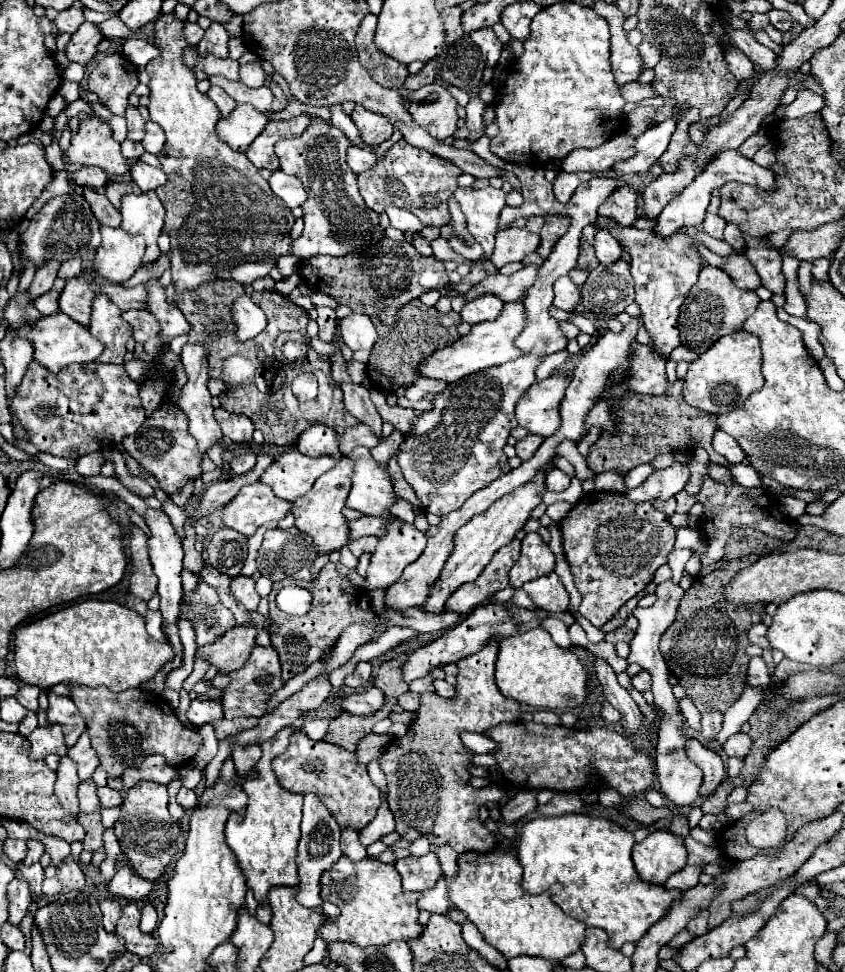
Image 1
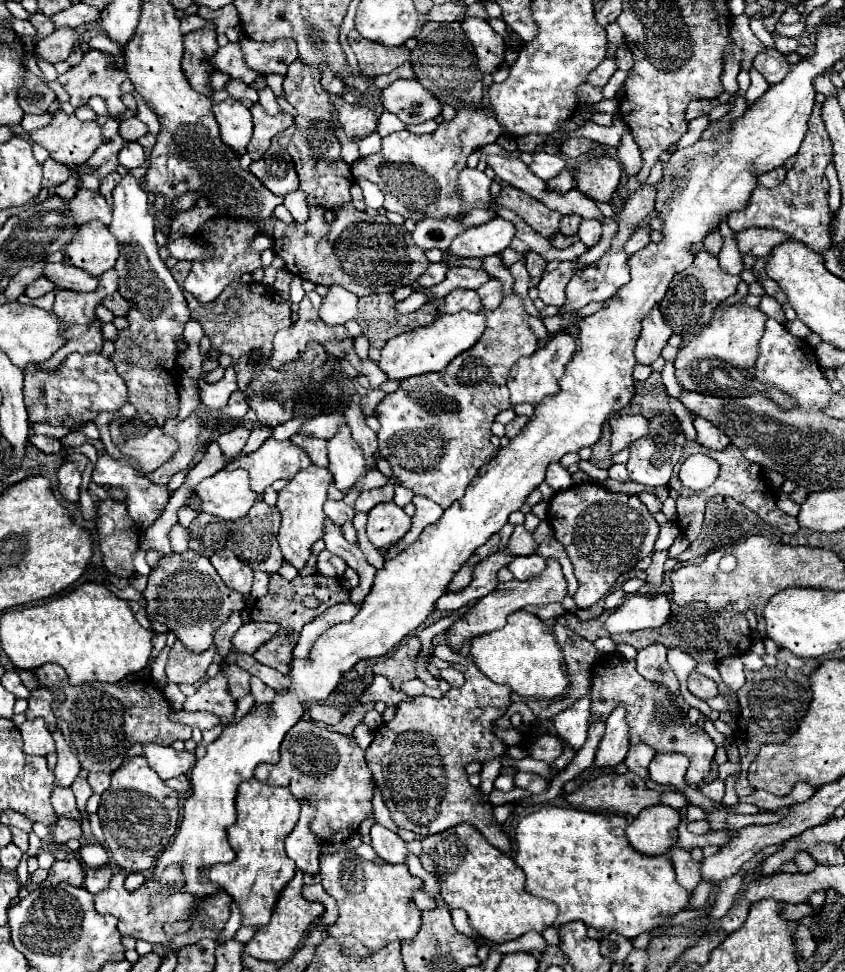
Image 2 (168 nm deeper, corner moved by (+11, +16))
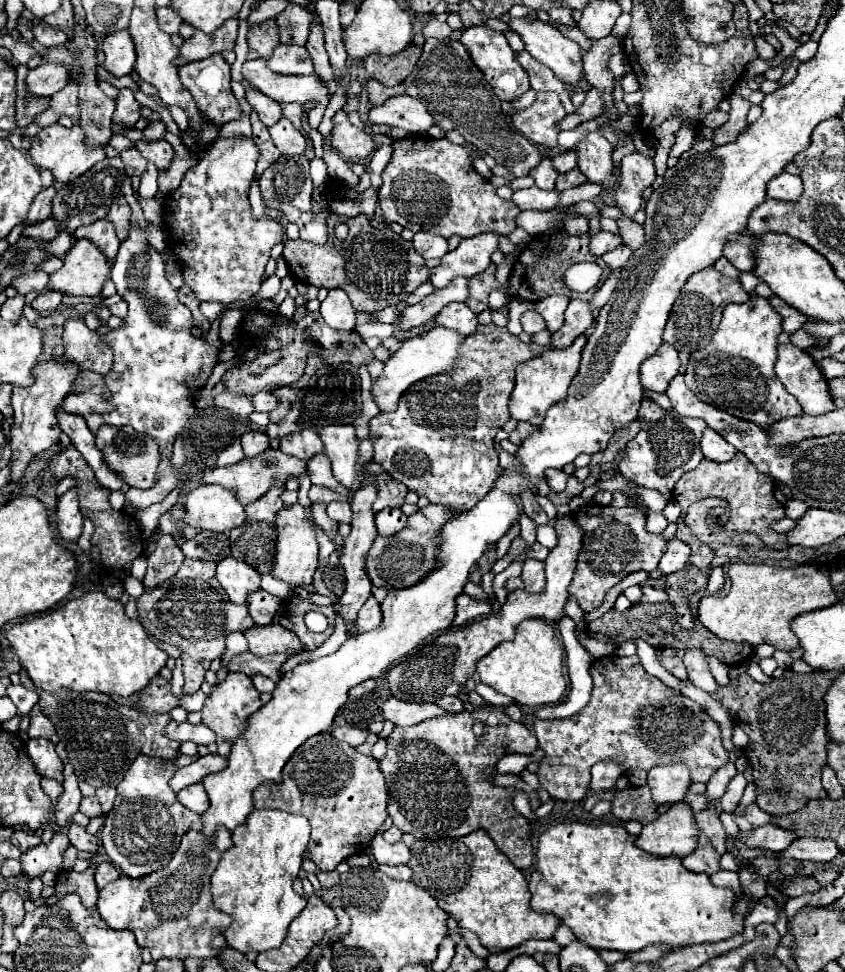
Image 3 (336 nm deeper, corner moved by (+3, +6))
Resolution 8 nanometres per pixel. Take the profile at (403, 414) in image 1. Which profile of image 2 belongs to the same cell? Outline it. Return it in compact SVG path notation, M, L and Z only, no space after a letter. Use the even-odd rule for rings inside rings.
M358 386L356 390L358 390L358 396L360 396L360 404L362 404L364 416L372 416L374 408L378 406L378 402L386 396L382 390L372 390L372 388L362 388L362 386Z

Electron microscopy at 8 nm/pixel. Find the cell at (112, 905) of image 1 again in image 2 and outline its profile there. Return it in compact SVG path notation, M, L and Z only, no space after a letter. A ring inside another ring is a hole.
M90 868L86 870L86 882L84 882L84 888L92 894L104 890L108 886L112 878L112 870L110 868Z

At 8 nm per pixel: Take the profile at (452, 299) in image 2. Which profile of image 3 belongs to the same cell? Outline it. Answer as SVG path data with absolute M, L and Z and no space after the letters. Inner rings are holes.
M450 302L446 308L442 308L442 312L436 316L436 324L454 328L464 336L470 336L478 330L478 318L464 302Z

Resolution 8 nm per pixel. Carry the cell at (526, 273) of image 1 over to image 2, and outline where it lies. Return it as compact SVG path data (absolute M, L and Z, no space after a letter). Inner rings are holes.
M454 266L454 268L448 268L448 274L446 274L446 278L440 284L428 288L428 294L432 298L440 298L440 296L446 296L448 292L458 290L458 288L476 290L478 286L488 282L488 276L490 274L486 270L474 270L474 268Z

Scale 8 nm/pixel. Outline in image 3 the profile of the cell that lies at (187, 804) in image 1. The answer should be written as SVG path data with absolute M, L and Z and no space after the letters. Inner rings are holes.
M192 784L192 786L184 788L184 790L180 790L180 792L178 792L178 798L180 798L180 802L182 802L188 810L198 812L198 814L206 812L208 806L210 806L208 796L206 796L202 784Z

